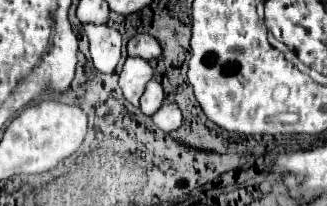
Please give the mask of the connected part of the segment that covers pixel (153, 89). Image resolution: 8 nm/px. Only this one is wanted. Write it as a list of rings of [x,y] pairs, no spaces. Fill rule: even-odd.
[[[150,80],[142,98],[140,98],[140,110],[146,114],[146,116],[152,116],[164,102],[164,90],[162,90],[162,84],[156,82],[156,80]]]

